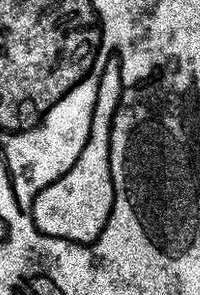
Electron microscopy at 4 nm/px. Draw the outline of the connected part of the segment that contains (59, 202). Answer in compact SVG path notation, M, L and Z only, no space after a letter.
M113 58L106 62L102 70L90 118L90 134L86 138L86 146L82 146L82 154L74 158L74 166L70 166L66 174L47 184L32 203L32 221L44 236L55 240L68 240L71 244L92 244L102 234L114 202L114 182L110 170L110 134L121 94L122 70L119 59Z

